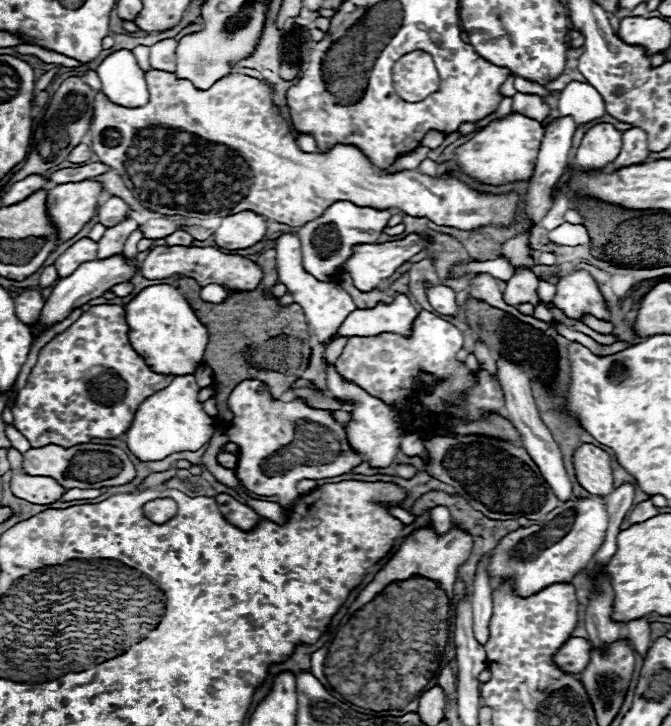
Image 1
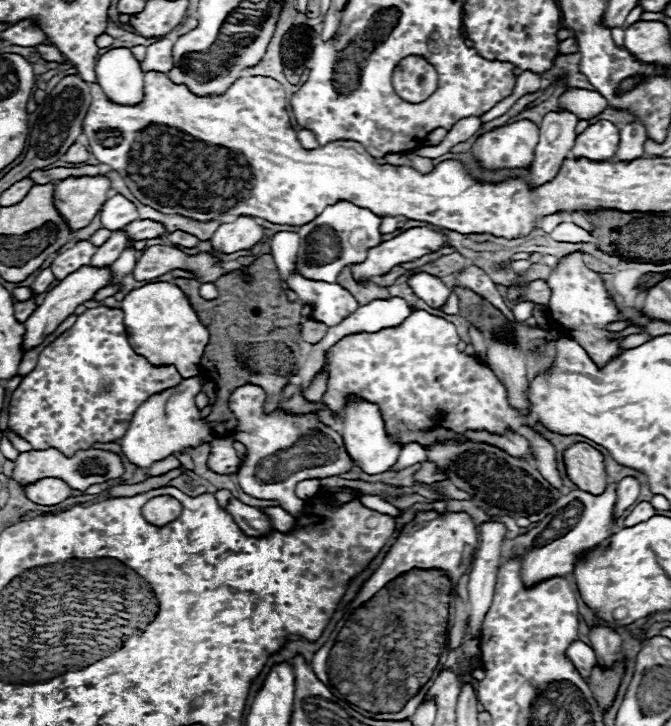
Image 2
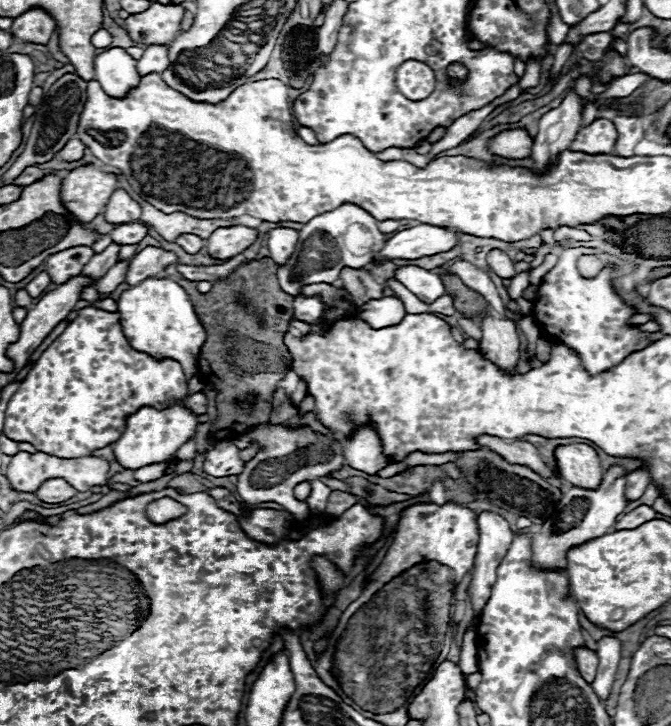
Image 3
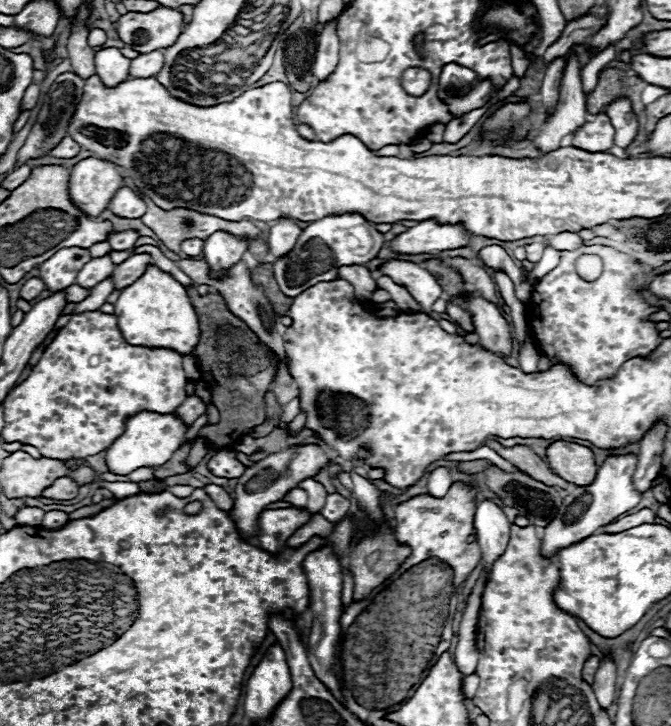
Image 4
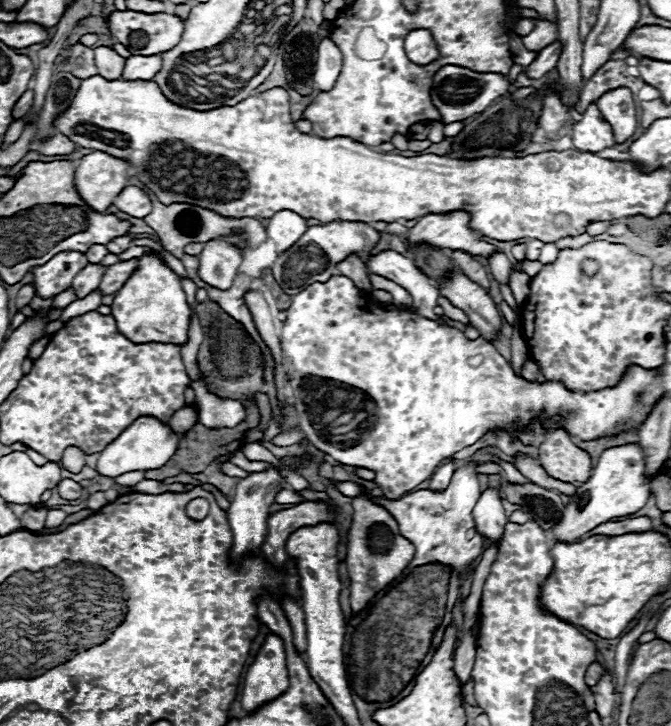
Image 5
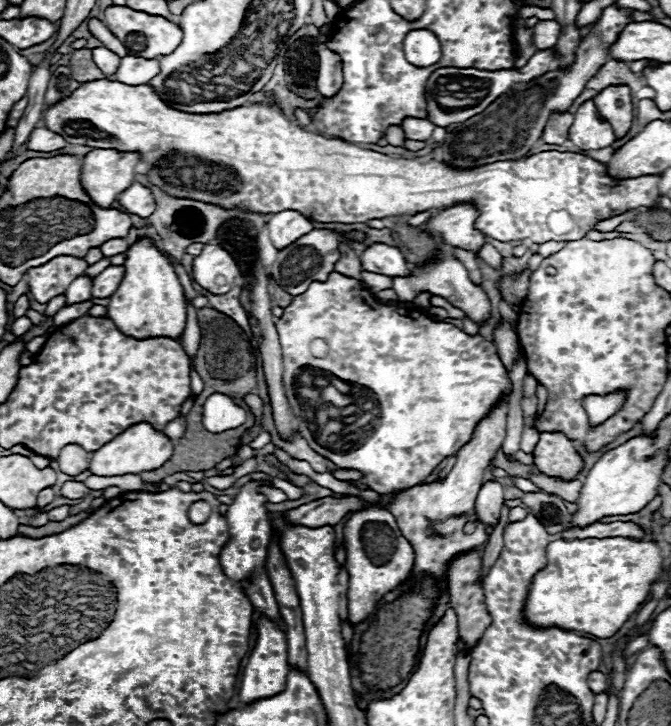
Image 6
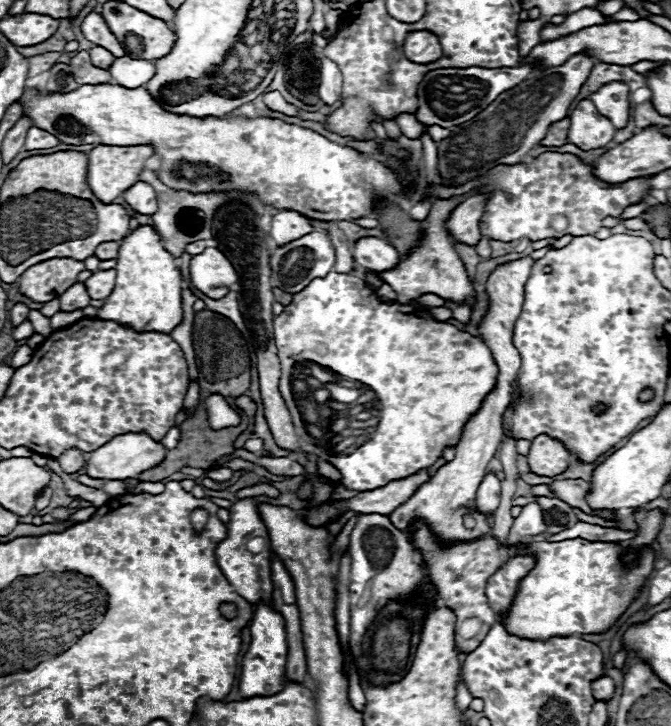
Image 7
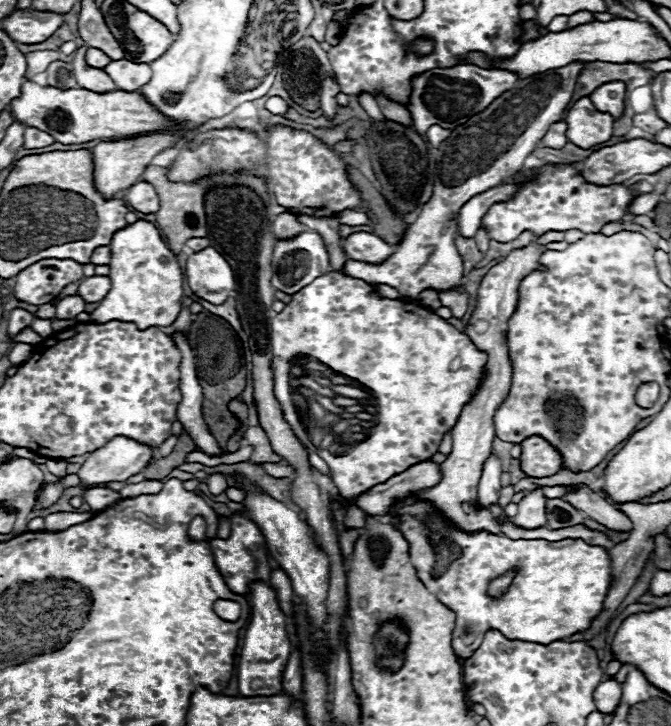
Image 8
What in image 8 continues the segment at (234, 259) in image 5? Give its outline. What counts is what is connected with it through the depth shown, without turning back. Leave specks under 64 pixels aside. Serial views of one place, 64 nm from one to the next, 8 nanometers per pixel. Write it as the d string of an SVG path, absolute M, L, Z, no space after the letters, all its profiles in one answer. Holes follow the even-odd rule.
M212 246L194 252L188 258L186 280L196 296L212 304L222 304L236 286L230 264Z

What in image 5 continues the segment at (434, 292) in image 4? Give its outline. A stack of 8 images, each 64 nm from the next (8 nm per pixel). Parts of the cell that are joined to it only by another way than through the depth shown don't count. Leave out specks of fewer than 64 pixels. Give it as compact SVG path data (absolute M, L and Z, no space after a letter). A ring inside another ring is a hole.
M386 250L382 254L370 256L366 262L368 262L370 272L394 280L396 284L400 284L402 288L406 288L412 294L414 312L439 324L446 324L432 310L436 306L436 300L440 298L440 292L436 286L430 284L430 278L414 264L414 260L404 258L394 250Z

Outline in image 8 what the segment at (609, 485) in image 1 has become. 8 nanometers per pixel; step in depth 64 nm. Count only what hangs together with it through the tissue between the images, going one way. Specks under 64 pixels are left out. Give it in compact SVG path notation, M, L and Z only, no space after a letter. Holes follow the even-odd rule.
M532 436L522 442L522 470L526 476L532 478L544 478L544 476L554 476L562 468L562 454L546 442L542 436Z

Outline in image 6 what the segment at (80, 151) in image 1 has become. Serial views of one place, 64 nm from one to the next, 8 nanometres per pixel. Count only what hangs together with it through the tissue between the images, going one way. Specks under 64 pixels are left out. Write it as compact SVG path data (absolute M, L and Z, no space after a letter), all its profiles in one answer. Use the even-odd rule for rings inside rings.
M34 128L30 134L30 144L28 150L36 150L36 152L56 152L62 150L68 142L60 136L54 134L50 130L42 130L42 128Z

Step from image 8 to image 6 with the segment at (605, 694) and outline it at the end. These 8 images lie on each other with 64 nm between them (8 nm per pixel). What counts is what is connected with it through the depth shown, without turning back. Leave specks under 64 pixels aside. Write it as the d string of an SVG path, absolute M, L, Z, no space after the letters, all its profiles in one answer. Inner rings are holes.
M594 670L594 672L588 674L588 686L590 686L590 690L592 690L594 694L604 692L604 690L610 686L608 680L610 680L610 678L608 678L606 674L602 674L600 670Z

